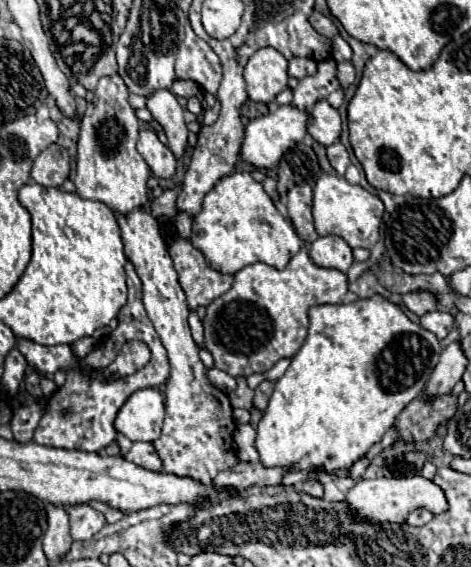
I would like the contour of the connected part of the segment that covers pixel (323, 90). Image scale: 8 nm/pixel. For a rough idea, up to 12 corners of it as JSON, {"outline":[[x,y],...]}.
{"outline":[[324,60],[314,76],[292,90],[292,106],[310,110],[338,90],[336,62]]}

